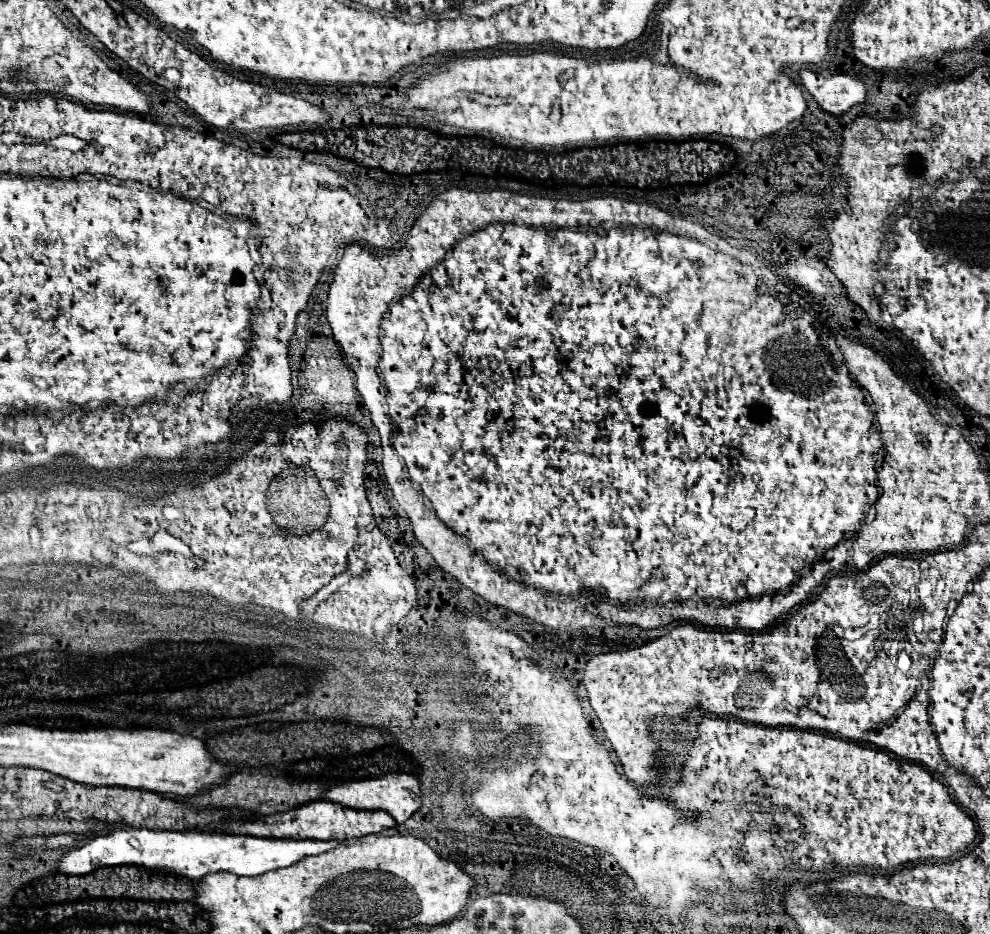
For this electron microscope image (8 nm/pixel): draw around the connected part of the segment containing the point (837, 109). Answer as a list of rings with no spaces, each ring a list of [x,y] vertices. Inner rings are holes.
[[[800,70],[800,80],[814,100],[830,114],[844,114],[856,104],[864,104],[868,98],[868,86],[846,74],[826,74],[818,70]]]

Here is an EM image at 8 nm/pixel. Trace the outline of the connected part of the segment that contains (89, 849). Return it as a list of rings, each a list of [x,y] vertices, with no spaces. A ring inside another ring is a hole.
[[[116,828],[108,836],[96,836],[84,846],[66,850],[58,858],[60,874],[88,874],[102,866],[140,866],[146,870],[168,872],[198,880],[210,872],[232,872],[238,876],[260,876],[270,870],[286,868],[304,856],[320,854],[336,848],[338,840],[274,840],[254,838],[242,834],[218,834],[218,832],[156,832],[146,828]]]

